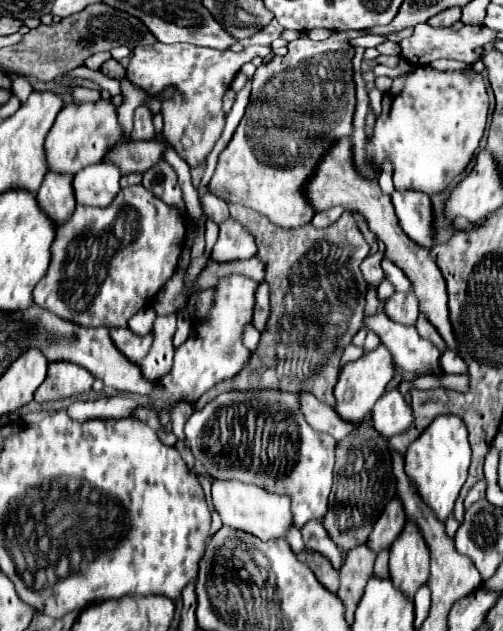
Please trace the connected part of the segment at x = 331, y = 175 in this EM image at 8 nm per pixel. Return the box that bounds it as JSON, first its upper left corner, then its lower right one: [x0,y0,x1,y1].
[308,140,456,348]

